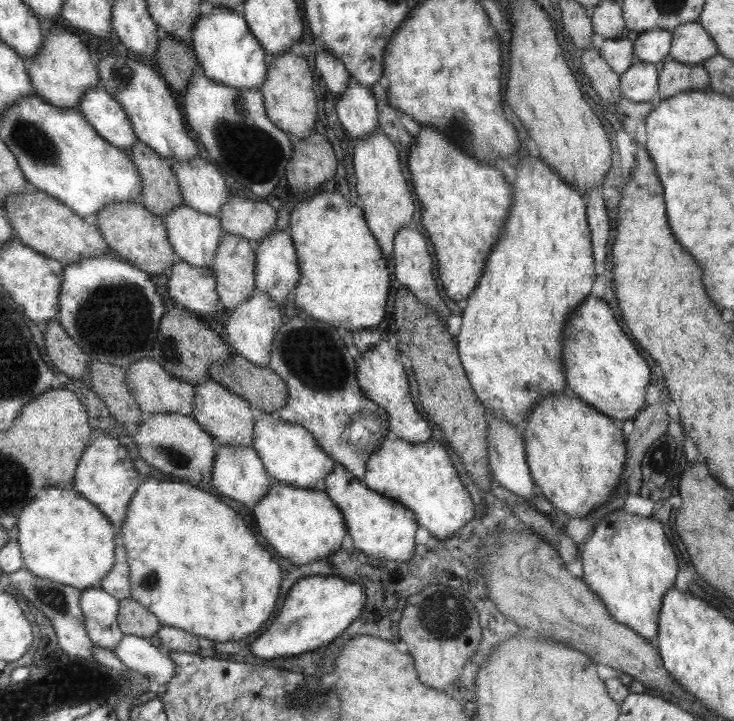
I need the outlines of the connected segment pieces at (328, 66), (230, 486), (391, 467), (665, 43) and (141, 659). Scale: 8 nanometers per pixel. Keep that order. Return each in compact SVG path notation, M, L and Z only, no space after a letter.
M323 46L316 47L314 58L315 71L321 80L322 89L325 94L330 93L337 99L345 90L350 78L345 66L337 58L329 55Z
M216 444L216 456L213 459L211 484L223 496L233 498L233 500L241 504L245 504L246 502L255 504L257 501L261 501L261 497L267 493L267 489L271 487L271 482L272 479L269 478L267 472L264 470L260 456L252 447Z
M388 434L369 454L361 481L369 490L385 495L412 511L417 523L435 538L445 538L459 531L463 525L469 524L476 512L447 452L435 440L408 443Z
M651 29L638 36L632 42L635 61L653 63L661 62L669 52L672 34L663 29Z
M123 635L111 651L125 667L147 677L154 687L166 684L173 676L175 667L167 650L153 646L146 638Z

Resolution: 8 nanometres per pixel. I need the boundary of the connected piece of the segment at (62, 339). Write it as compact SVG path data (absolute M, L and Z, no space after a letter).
M49 322L43 332L45 352L51 364L69 379L86 380L89 368L89 358L81 348L65 334L58 322Z

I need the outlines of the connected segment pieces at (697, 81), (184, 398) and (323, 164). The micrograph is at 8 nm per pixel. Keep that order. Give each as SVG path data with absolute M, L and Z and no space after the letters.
M664 62L660 74L661 99L691 90L707 90L709 77L701 65Z
M151 354L141 358L140 361L127 365L127 368L123 368L123 370L125 385L143 416L149 417L153 413L179 413L189 417L193 416L193 386L169 375Z
M321 130L305 139L292 139L292 156L285 167L287 185L293 190L313 192L335 174L335 155Z

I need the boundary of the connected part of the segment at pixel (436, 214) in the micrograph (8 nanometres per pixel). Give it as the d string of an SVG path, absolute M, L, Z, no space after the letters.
M419 125L406 170L413 194L421 202L421 224L433 245L446 298L460 305L460 300L466 300L476 288L489 252L500 238L511 207L511 188L491 164L465 154L455 143L449 144L435 127L427 125Z

